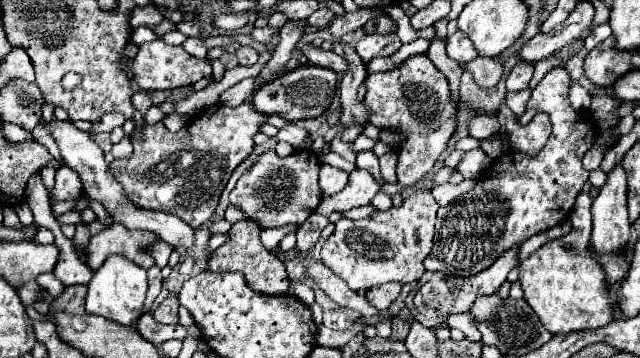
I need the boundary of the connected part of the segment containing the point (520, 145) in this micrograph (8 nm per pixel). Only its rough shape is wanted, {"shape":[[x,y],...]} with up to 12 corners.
{"shape":[[501,104],[497,120],[509,144],[537,154],[551,134],[547,114],[527,126],[517,124],[511,108]]}

